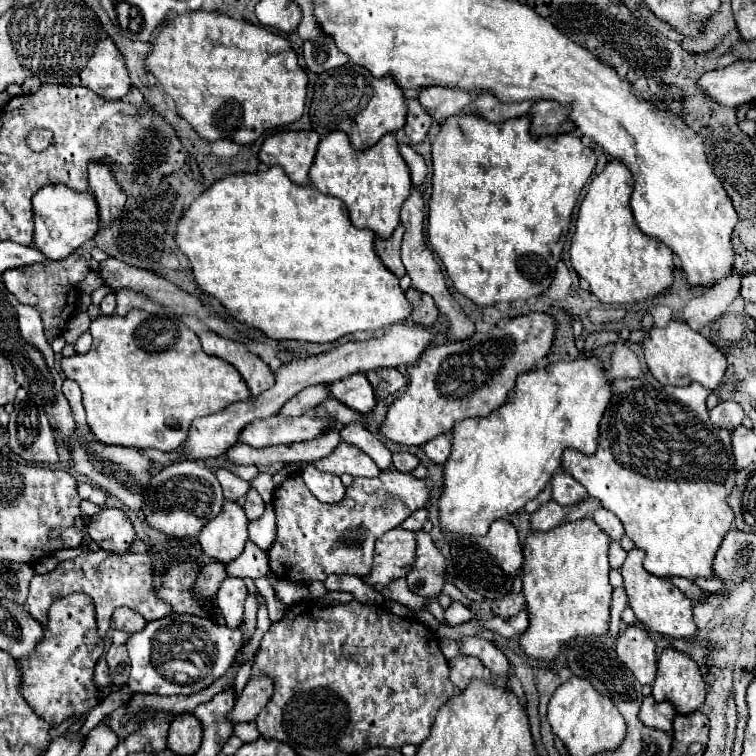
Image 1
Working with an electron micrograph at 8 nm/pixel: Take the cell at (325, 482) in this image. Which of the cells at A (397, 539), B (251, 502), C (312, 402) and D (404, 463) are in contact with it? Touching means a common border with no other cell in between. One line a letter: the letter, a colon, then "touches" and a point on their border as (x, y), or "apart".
A: apart
B: apart
C: apart
D: apart

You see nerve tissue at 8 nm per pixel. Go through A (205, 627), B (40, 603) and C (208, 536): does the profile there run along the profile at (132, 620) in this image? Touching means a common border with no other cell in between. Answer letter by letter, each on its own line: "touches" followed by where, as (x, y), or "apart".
A: touches (141, 629)
B: touches (130, 609)
C: apart

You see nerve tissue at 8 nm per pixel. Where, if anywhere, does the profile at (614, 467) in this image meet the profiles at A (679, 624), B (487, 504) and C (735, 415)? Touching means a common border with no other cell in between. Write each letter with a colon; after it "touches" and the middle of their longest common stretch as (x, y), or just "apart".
A: touches (644, 566)
B: touches (580, 451)
C: touches (714, 425)

